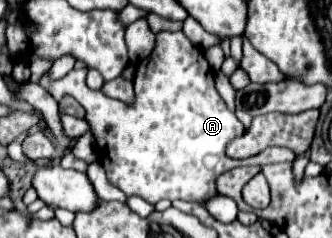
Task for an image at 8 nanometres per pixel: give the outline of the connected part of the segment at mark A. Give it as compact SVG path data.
M164 30L156 34L154 52L136 68L136 100L132 106L108 98L98 90L90 90L86 86L86 68L82 66L76 66L68 76L54 82L44 74L40 86L56 100L60 100L62 94L70 94L80 102L86 110L84 120L90 124L96 142L102 142L98 148L100 164L104 166L108 180L126 196L140 196L150 204L156 204L162 198L204 202L218 194L214 182L218 174L230 168L296 160L296 152L288 148L266 148L244 160L226 158L226 144L238 138L244 126L216 92L214 74L204 52L194 46L182 30Z

